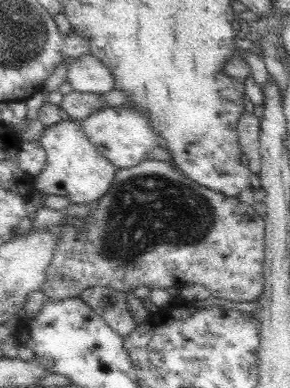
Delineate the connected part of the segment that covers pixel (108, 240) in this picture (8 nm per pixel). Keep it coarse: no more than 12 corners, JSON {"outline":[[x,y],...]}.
{"outline":[[172,161],[116,169],[47,301],[205,286],[258,301],[265,218]]}

